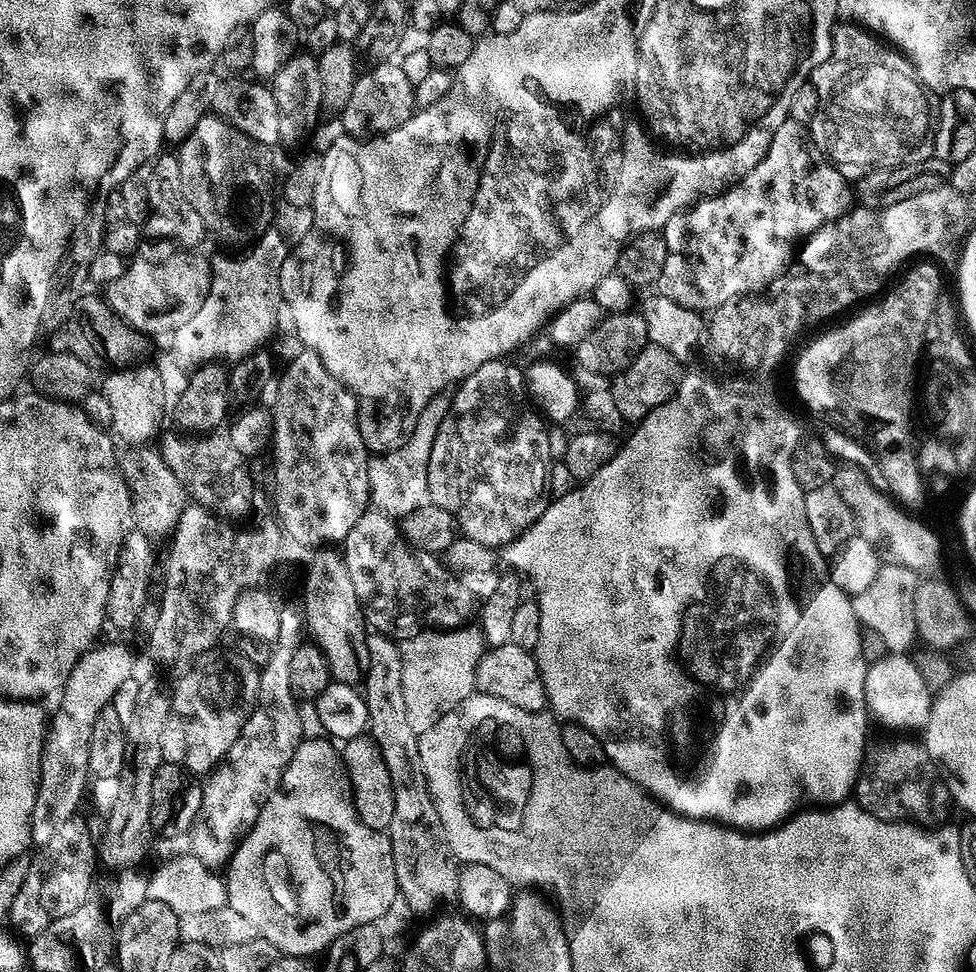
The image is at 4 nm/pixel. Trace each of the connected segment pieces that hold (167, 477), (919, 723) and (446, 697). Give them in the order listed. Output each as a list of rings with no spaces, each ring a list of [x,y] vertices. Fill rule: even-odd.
[[[132,446],[127,451],[125,456],[123,453],[119,457],[118,463],[128,487],[128,497],[132,499],[131,523],[135,531],[146,534],[146,538],[154,542],[160,542],[168,535],[169,539],[177,531],[186,507],[182,483],[178,482],[173,471],[163,462],[159,451],[153,447]]]
[[[908,654],[884,655],[888,656],[873,664],[871,661],[864,673],[864,705],[868,708],[869,717],[884,728],[927,728],[934,696],[926,686],[915,659]]]
[[[473,627],[456,629],[416,634],[399,647],[406,720],[418,736],[432,729],[445,714],[455,711],[475,691],[476,664],[486,645]]]

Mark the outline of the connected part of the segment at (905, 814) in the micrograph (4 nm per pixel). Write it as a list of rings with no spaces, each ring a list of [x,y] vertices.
[[[888,740],[865,751],[854,785],[854,800],[879,820],[915,822],[920,826],[932,826],[928,824],[942,819],[950,809],[945,777],[923,743],[912,740]]]

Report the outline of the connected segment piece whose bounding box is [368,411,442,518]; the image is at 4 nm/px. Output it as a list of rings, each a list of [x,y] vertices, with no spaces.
[[[423,412],[409,434],[408,439],[400,447],[373,459],[368,465],[369,490],[371,492],[371,507],[385,516],[403,518],[423,508],[429,507],[428,499],[428,463],[430,450],[434,446],[434,438],[442,426],[442,422],[428,422],[432,412]]]

